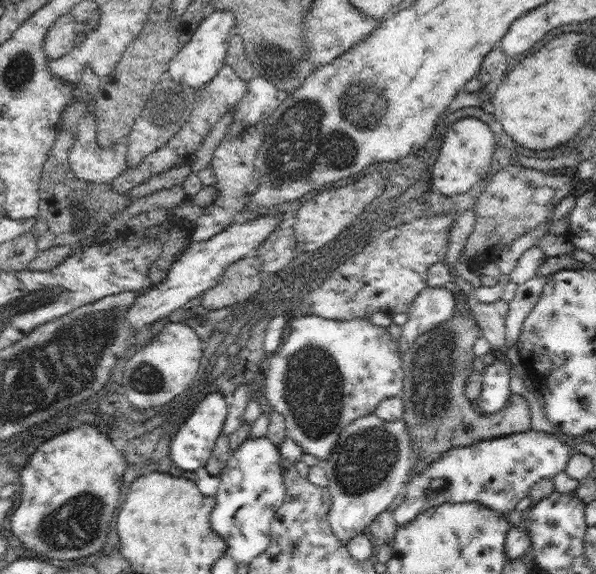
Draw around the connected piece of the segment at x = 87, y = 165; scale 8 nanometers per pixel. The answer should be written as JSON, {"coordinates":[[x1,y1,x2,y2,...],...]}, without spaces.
{"coordinates":[[88,113,79,121,69,164,80,179,89,183,110,183,127,168,124,142,102,147,96,137,96,114]]}

